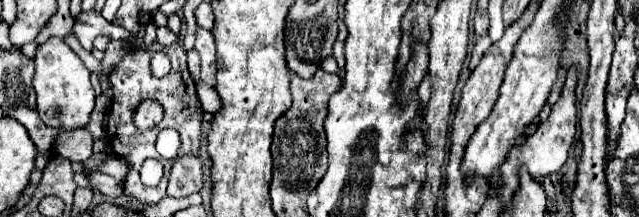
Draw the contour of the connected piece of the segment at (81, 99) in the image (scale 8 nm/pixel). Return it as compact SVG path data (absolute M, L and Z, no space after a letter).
M50 38L48 42L40 44L36 50L34 64L34 90L38 98L38 114L44 120L44 124L64 130L82 128L90 118L96 98L94 88L90 84L90 70L62 38Z

